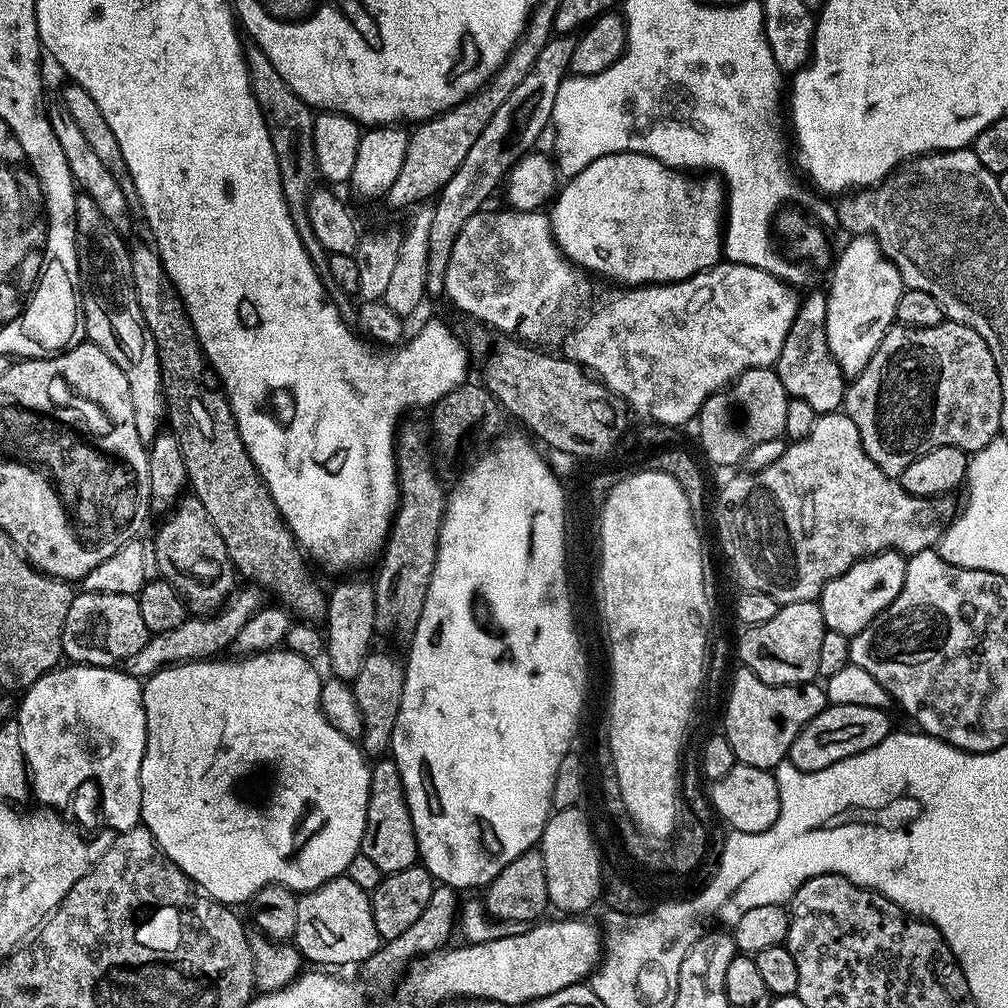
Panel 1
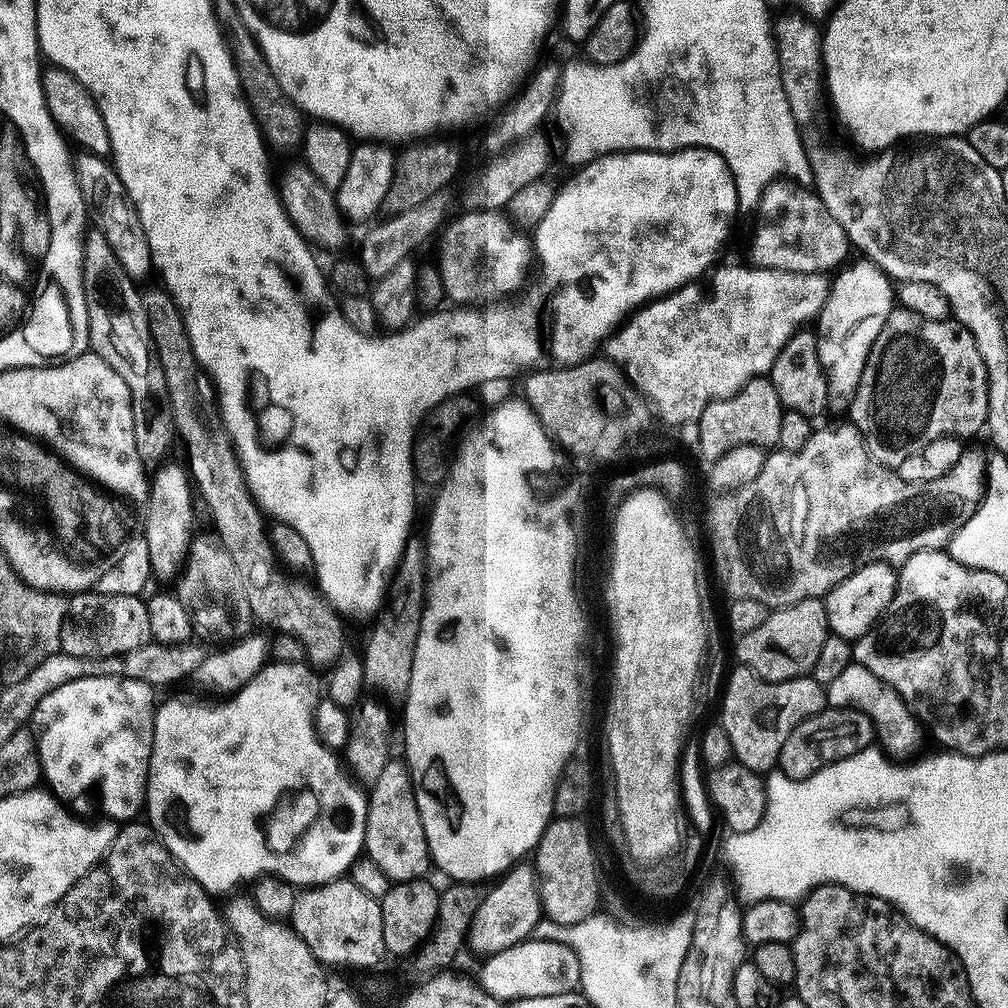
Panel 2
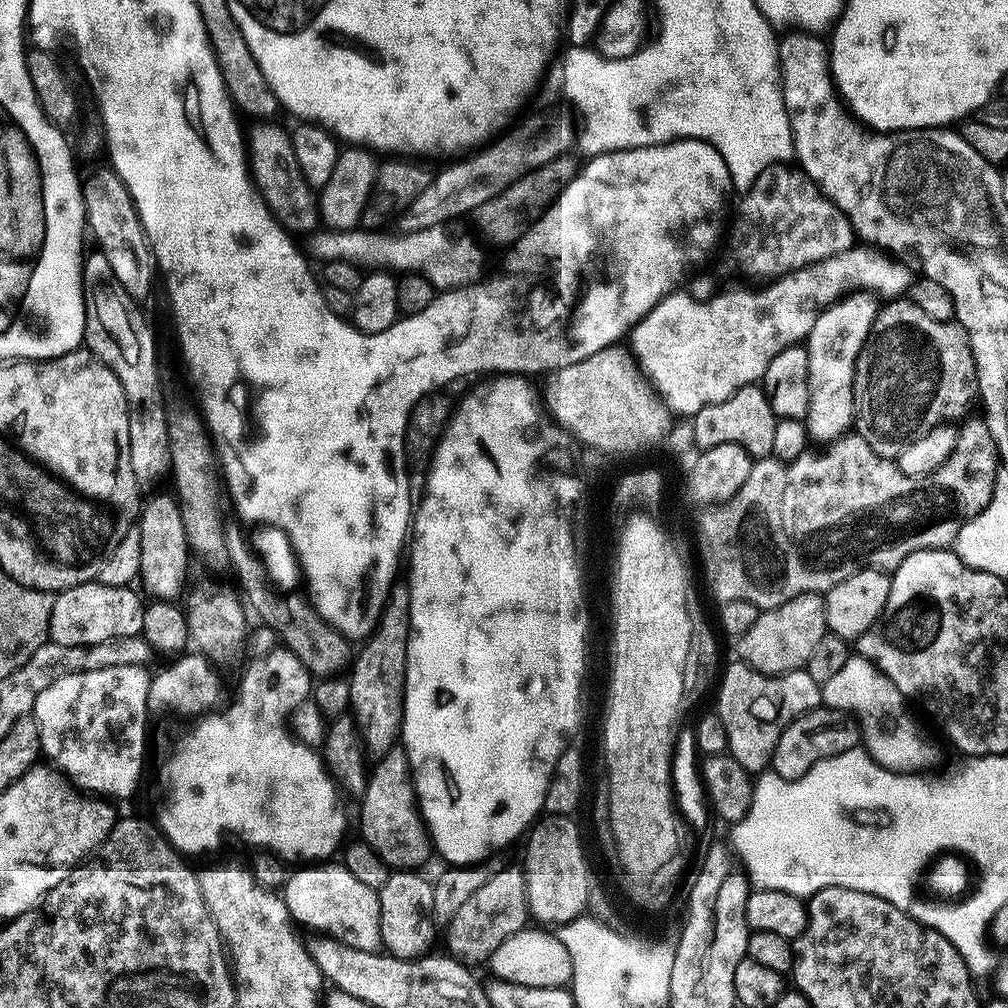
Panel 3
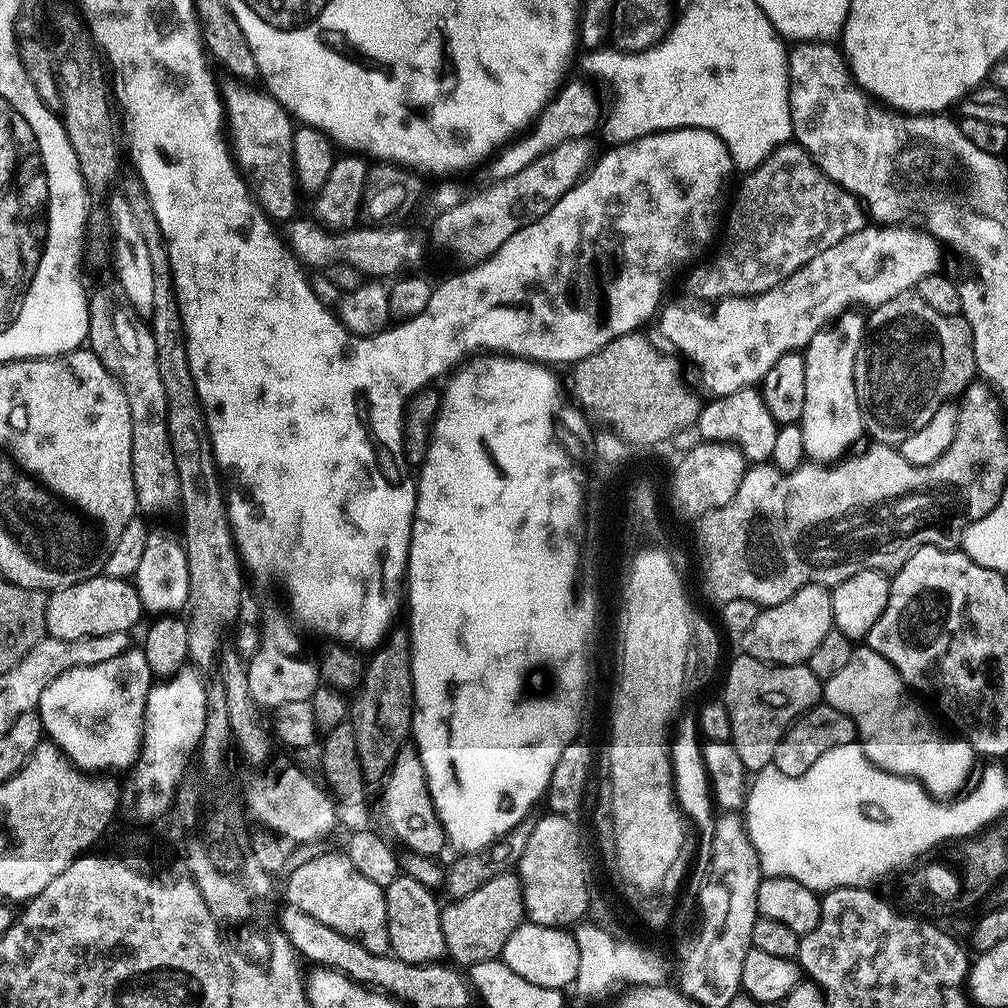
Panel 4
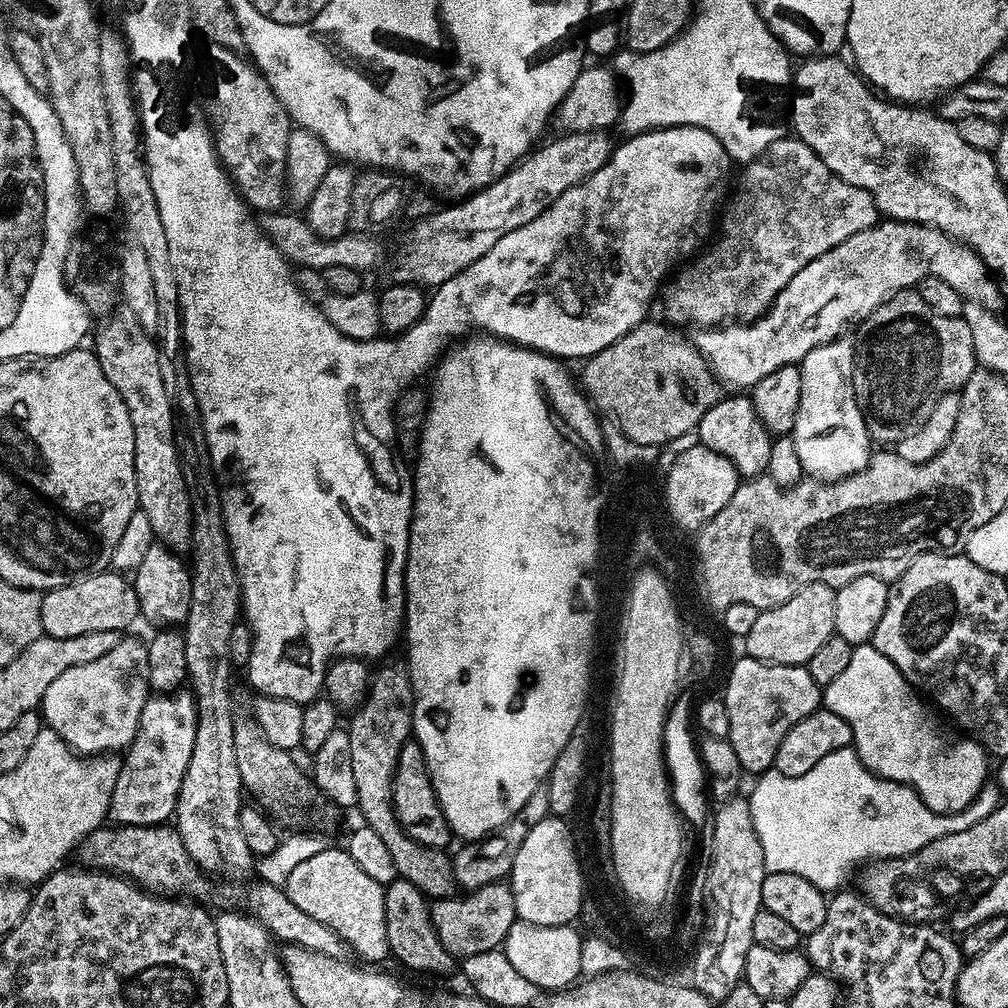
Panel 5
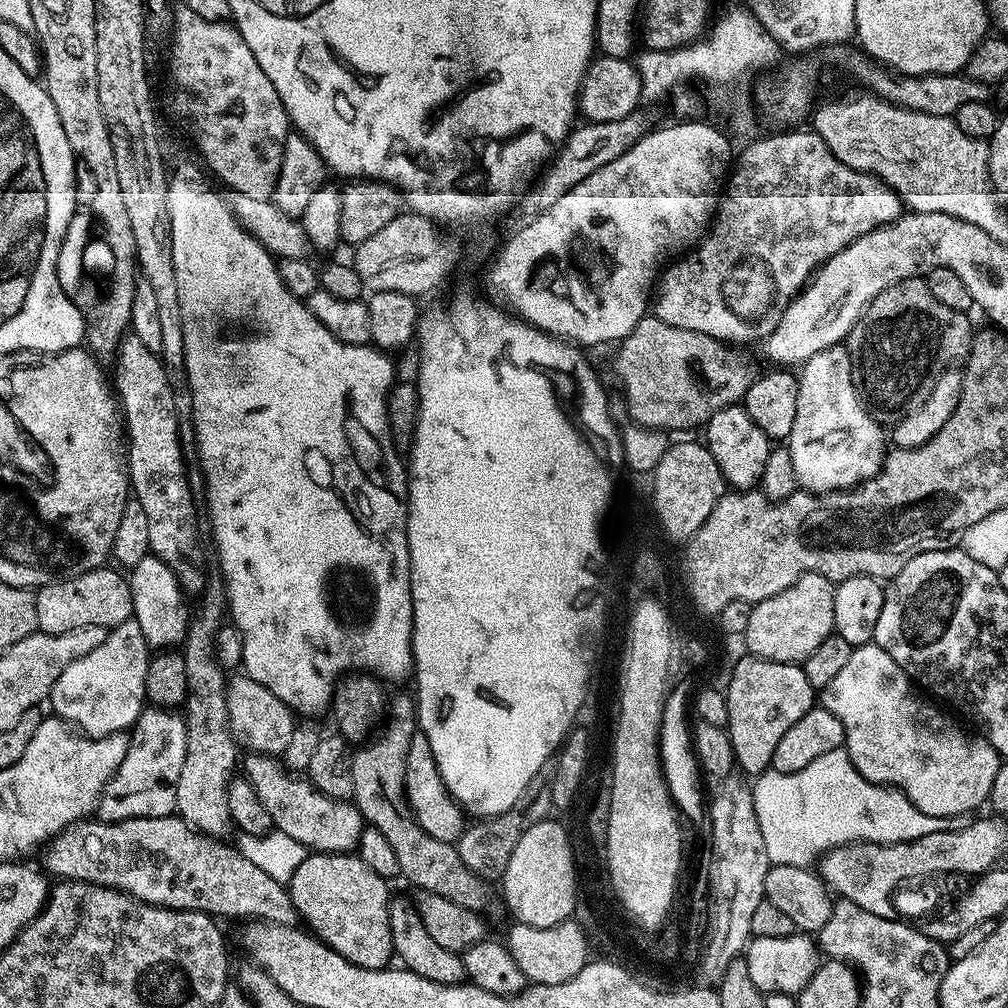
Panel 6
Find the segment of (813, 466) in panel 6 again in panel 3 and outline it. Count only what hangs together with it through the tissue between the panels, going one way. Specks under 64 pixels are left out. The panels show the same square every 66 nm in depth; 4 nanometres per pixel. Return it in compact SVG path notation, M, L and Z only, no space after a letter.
M868 290L849 291L836 303L824 309L806 337L812 387L806 423L808 435L813 441L831 442L853 427L856 415L856 360L864 351L864 345L873 333L876 316L882 309L879 303L876 305L875 299L877 300L877 297Z

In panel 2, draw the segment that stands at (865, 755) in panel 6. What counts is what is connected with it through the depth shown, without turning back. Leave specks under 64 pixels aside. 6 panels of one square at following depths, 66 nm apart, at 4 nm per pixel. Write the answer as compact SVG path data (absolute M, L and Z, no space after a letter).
M852 663L826 685L829 705L833 708L853 708L864 712L876 726L878 740L885 749L893 748L896 752L910 752L920 744L922 725L916 715L908 709L906 701L895 692L878 674L870 674L866 666Z

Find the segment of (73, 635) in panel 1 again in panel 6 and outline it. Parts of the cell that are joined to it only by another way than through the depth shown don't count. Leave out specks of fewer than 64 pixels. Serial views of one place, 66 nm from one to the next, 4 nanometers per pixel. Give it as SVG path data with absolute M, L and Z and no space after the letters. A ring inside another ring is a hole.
M115 567L95 568L74 578L55 580L35 589L36 627L57 636L82 626L102 626L109 630L132 619L132 595L127 579ZM113 568L113 569L112 569ZM116 572L117 573L116 573Z

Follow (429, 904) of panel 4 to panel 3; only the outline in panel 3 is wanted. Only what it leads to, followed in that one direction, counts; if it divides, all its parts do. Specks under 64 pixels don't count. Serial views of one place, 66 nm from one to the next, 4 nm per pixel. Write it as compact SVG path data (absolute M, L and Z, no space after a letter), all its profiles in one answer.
M416 870L391 873L380 894L380 943L383 951L400 960L415 960L427 953L436 936L438 921L434 916L434 884Z

